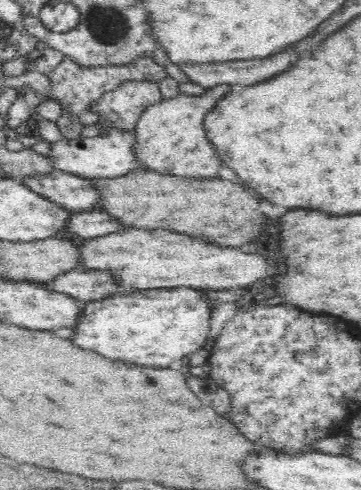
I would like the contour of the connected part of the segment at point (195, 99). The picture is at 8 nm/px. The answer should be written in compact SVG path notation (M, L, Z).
M217 85L210 87L206 95L181 95L150 106L139 118L131 130L133 142L133 161L138 168L158 175L169 175L181 178L217 178L219 176L219 162L213 154L213 147L205 137L204 118L216 102L231 92L231 85Z

